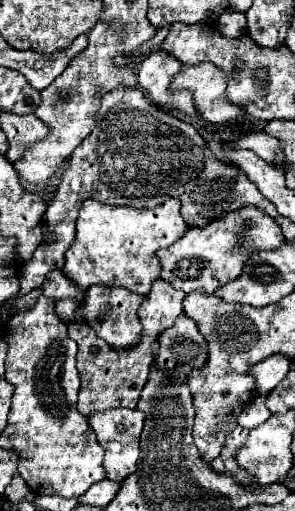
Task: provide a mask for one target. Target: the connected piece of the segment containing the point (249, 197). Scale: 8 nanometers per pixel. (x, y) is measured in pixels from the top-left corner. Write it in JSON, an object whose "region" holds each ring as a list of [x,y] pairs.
{"region":[[[118,87],[102,97],[96,127],[70,155],[60,185],[44,215],[48,241],[24,263],[18,295],[40,287],[42,279],[46,279],[46,271],[50,271],[54,263],[64,263],[64,253],[74,243],[74,219],[84,199],[108,205],[150,207],[168,197],[180,197],[182,217],[190,221],[192,227],[202,227],[244,205],[256,205],[274,219],[278,213],[272,205],[264,205],[264,195],[240,167],[218,161],[210,153],[206,141],[190,123],[154,107],[142,89]]]}

